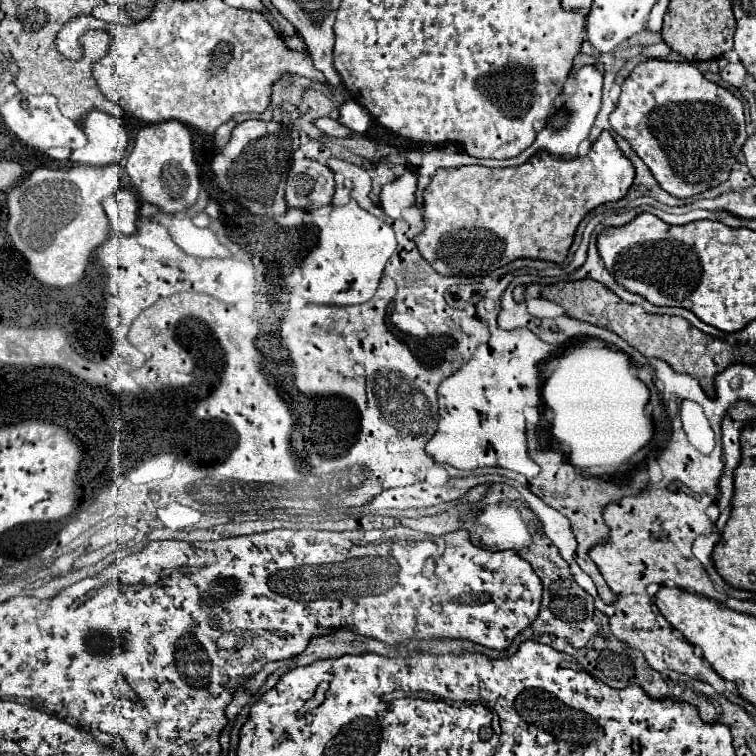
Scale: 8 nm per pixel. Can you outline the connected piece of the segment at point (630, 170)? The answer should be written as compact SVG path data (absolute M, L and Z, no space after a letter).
M604 130L592 144L586 156L572 160L554 158L538 150L528 162L514 168L486 168L460 166L440 168L426 186L424 198L424 230L416 236L420 254L430 266L444 276L460 274L488 274L516 258L540 258L550 262L564 262L574 240L574 232L582 218L604 202L614 202L626 196L634 180L634 166L618 148L614 136Z

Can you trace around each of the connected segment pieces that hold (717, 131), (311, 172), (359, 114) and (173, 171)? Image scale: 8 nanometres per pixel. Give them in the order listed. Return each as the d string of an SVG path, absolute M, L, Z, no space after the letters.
M644 60L630 72L630 76L622 82L620 102L610 114L610 124L616 134L630 142L658 184L676 198L690 198L724 182L732 164L742 158L740 150L748 138L744 130L746 122L742 102L736 96L706 80L692 64L668 60Z
M296 160L286 178L286 202L300 210L314 210L332 202L334 174L316 160Z
M348 100L340 106L338 122L348 126L352 132L366 132L368 124L370 124L370 114L360 104L356 104L354 100Z
M182 122L148 124L138 130L134 148L128 156L126 172L132 180L132 186L138 190L140 200L160 206L164 214L184 212L198 198L200 178L190 140L192 140L190 130Z

